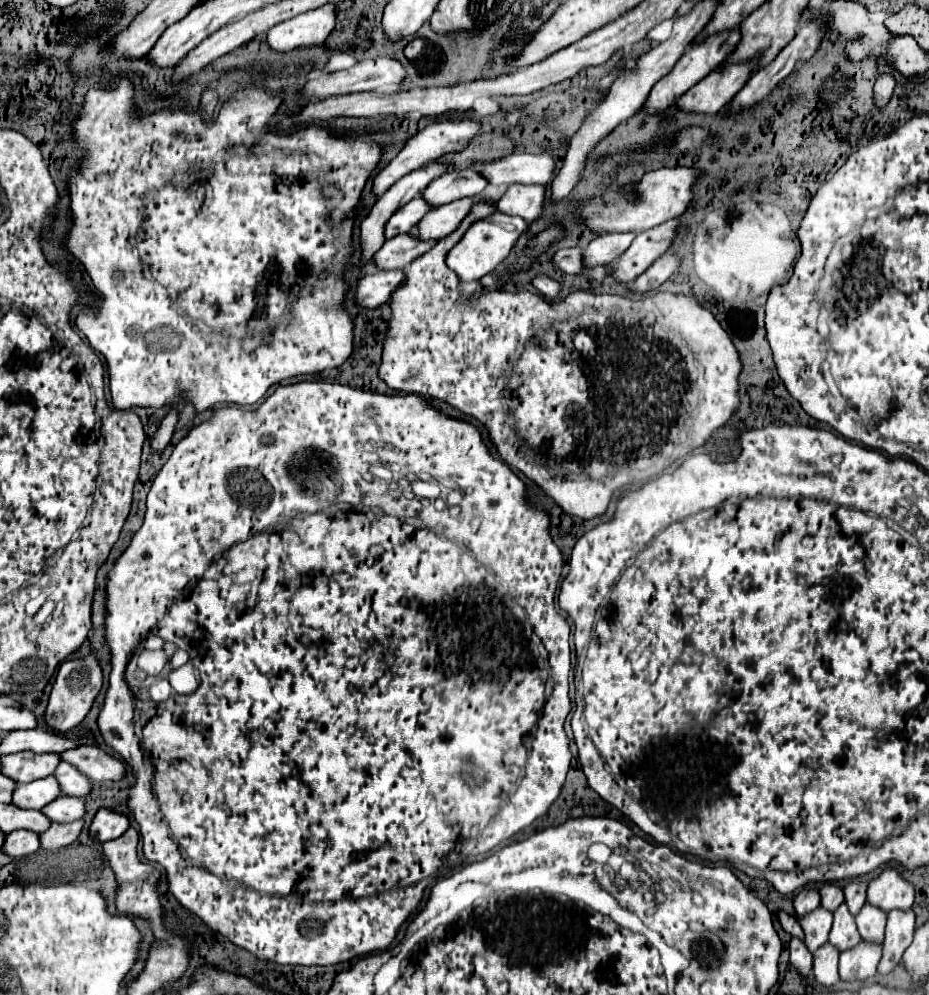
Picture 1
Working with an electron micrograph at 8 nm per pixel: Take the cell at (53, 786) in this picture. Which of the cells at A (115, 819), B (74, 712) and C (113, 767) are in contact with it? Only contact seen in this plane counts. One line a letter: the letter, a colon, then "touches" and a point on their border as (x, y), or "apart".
A: apart
B: apart
C: apart

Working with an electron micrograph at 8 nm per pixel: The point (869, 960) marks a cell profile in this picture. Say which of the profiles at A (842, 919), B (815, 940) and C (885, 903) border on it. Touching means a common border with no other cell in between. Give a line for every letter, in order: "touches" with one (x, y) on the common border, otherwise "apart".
A: touches (852, 946)
B: apart
C: apart

